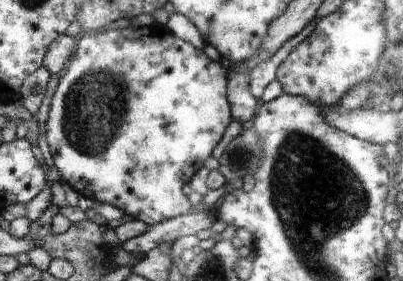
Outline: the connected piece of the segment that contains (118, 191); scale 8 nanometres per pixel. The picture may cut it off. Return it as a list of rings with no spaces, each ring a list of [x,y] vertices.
[[[153,23],[144,27],[128,26],[123,29],[99,29],[93,32],[82,33],[77,38],[75,52],[73,53],[70,65],[67,65],[66,73],[59,79],[58,87],[52,97],[49,116],[46,122],[46,141],[49,145],[53,164],[62,174],[62,182],[67,182],[74,191],[82,197],[89,197],[94,202],[110,204],[134,220],[142,220],[148,226],[158,222],[184,216],[192,211],[192,204],[188,196],[184,195],[184,185],[196,172],[203,167],[203,163],[212,155],[212,150],[222,139],[228,125],[233,120],[230,104],[228,103],[228,85],[226,68],[221,62],[214,61],[207,56],[201,48],[192,46],[176,35],[170,33],[166,25]]]

